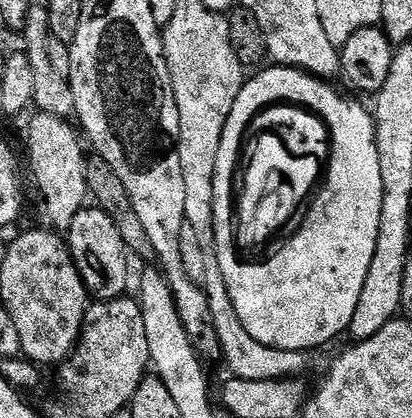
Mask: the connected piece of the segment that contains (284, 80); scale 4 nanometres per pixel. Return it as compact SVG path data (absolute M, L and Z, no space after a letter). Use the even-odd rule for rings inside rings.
M268 66L260 71L264 70L253 80L252 77L245 79L238 102L234 102L234 110L230 110L226 130L222 130L222 146L218 146L218 166L214 166L218 266L222 266L222 278L226 278L230 299L247 334L263 346L311 353L312 348L320 348L335 336L343 337L347 333L362 285L366 283L366 270L370 270L370 261L374 259L374 246L378 246L382 169L378 167L376 121L367 107L364 109L358 101L335 92L333 85L319 76L312 76L301 68ZM268 100L300 100L299 105L309 105L314 114L326 122L332 139L332 155L312 209L299 230L263 262L240 264L234 239L234 212L228 209L228 203L234 200L228 190L229 171L241 128L252 112L256 112L260 104L268 104Z

